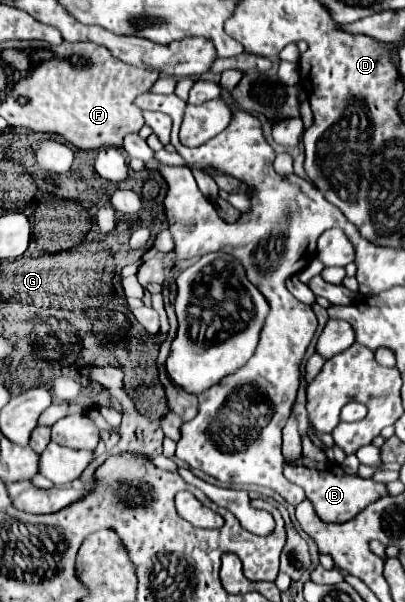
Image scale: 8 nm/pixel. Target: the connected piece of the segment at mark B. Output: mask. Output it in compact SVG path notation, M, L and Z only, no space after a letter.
M299 457L297 461L285 459L283 473L285 473L285 477L291 483L299 485L305 491L305 497L313 503L313 509L315 509L317 517L321 517L321 521L325 521L325 523L345 523L345 521L351 521L365 507L369 507L371 503L375 503L381 497L389 495L385 483L377 483L373 479L361 479L357 475L347 475L341 469L341 465L331 463L331 461L319 463L319 461L307 459L307 457Z

